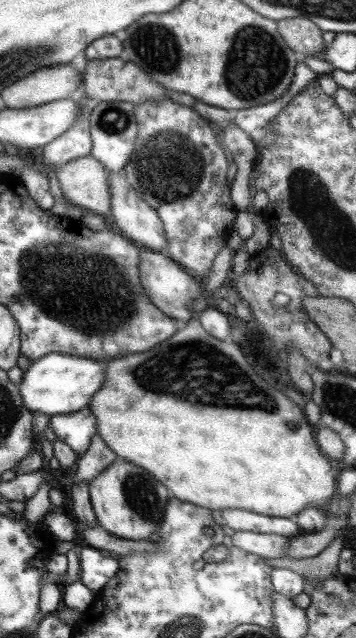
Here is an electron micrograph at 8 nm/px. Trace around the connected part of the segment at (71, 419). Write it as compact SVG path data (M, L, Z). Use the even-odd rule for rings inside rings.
M88 407L63 415L52 415L48 424L54 434L65 442L77 455L89 445L89 439L96 432L96 419Z

